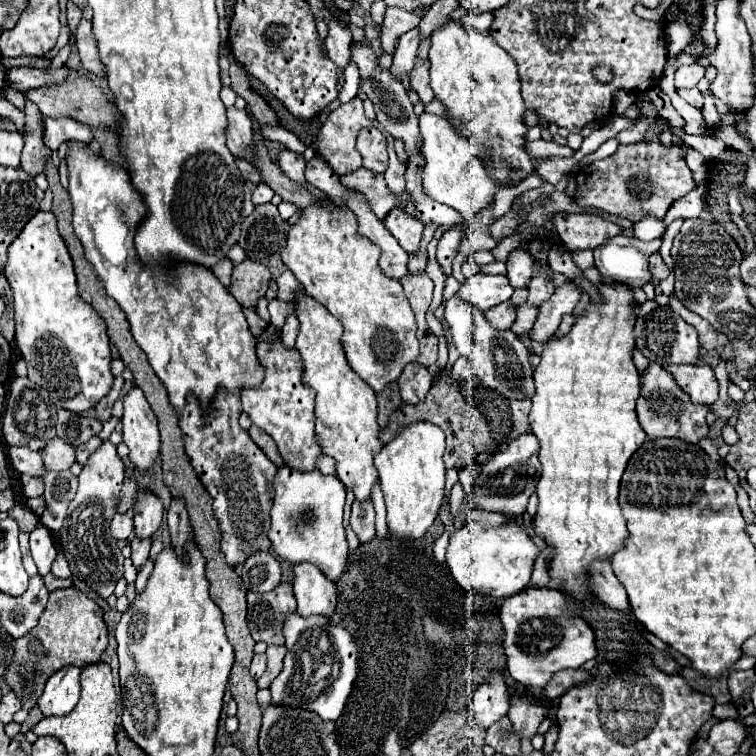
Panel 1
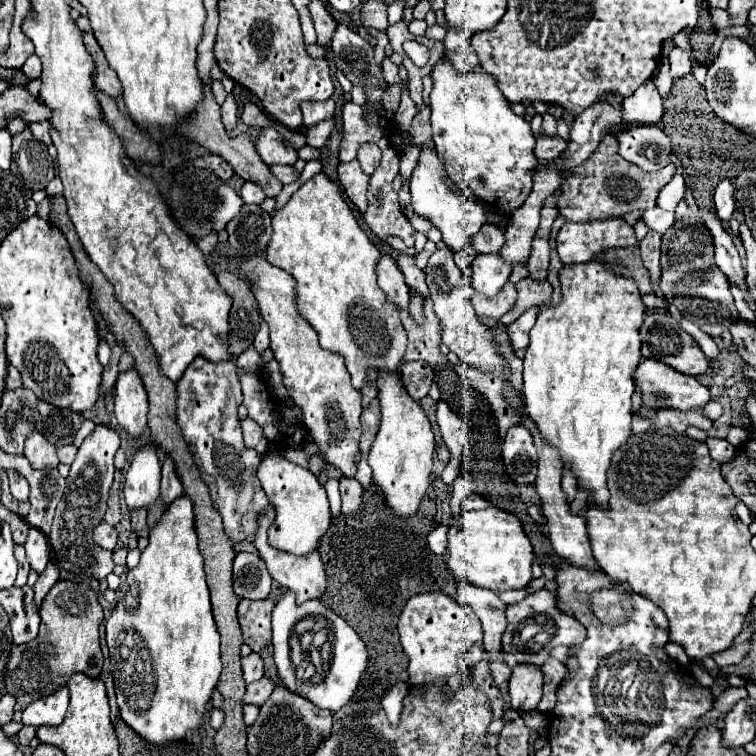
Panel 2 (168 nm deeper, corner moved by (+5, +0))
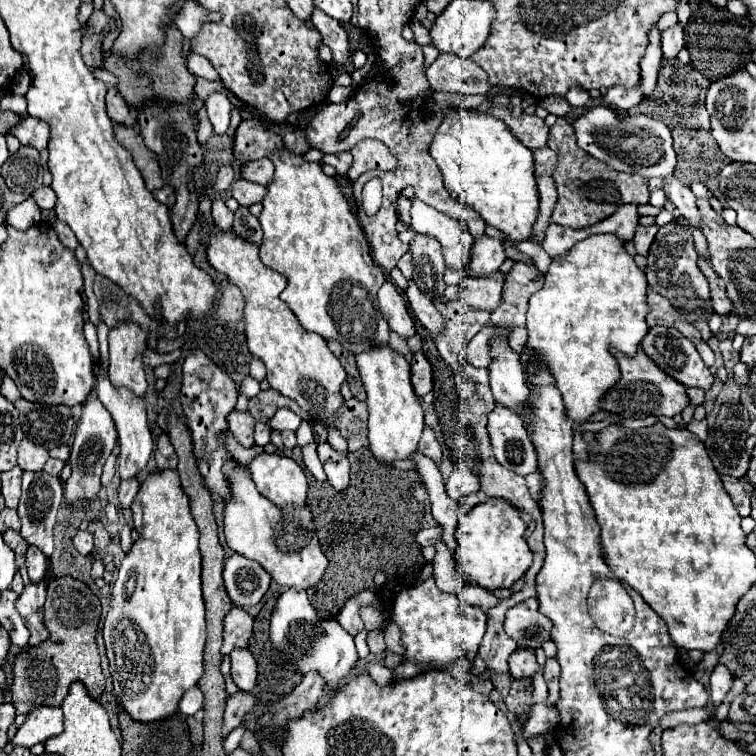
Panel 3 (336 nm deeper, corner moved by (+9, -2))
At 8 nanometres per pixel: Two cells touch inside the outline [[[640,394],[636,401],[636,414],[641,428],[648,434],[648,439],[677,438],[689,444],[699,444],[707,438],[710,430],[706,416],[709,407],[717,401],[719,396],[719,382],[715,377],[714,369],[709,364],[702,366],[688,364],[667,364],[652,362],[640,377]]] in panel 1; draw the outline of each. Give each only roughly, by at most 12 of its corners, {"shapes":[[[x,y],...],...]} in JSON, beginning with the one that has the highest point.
{"shapes":[[[661,363],[640,377],[636,414],[648,439],[699,444],[707,405]],[[667,364],[691,402],[711,406],[719,382],[709,364]]]}

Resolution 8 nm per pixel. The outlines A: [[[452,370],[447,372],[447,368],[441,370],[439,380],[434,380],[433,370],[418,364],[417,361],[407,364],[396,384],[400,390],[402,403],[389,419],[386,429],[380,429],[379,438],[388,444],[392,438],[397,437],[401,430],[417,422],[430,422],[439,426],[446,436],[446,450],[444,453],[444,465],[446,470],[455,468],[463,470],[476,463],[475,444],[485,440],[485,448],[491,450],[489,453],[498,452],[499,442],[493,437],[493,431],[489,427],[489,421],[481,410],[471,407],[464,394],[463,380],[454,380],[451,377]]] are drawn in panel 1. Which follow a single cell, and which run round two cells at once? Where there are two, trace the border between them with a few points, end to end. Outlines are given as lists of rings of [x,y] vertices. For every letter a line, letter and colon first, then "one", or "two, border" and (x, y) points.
A: two, border (434, 380), (424, 397), (418, 402), (413, 404), (402, 403)

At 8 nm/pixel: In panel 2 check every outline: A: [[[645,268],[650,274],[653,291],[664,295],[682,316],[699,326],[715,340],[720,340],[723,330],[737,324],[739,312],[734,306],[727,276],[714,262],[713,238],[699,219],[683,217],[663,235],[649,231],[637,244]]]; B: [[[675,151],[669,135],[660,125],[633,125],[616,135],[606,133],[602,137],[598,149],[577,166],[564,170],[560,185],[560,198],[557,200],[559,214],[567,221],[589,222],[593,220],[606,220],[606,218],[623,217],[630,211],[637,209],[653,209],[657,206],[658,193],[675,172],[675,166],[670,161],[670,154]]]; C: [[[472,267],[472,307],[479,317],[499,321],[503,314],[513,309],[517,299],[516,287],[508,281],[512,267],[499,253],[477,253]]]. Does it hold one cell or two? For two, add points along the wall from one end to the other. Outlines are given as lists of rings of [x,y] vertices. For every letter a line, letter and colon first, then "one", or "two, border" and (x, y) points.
A: two, border (661, 235), (659, 263), (658, 291)
B: two, border (615, 135), (617, 153), (641, 169), (653, 171), (658, 170), (665, 164), (671, 163)
C: two, border (508, 282), (492, 296), (486, 296), (481, 292), (473, 291)

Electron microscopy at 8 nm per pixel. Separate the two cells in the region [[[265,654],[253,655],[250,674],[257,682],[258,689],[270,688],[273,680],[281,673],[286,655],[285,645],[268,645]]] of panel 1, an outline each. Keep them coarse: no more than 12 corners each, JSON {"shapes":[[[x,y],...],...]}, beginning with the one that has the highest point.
{"shapes":[[[268,645],[266,670],[257,680],[258,689],[270,688],[281,673],[285,645]],[[265,654],[253,655],[250,674],[256,681],[266,670]]]}

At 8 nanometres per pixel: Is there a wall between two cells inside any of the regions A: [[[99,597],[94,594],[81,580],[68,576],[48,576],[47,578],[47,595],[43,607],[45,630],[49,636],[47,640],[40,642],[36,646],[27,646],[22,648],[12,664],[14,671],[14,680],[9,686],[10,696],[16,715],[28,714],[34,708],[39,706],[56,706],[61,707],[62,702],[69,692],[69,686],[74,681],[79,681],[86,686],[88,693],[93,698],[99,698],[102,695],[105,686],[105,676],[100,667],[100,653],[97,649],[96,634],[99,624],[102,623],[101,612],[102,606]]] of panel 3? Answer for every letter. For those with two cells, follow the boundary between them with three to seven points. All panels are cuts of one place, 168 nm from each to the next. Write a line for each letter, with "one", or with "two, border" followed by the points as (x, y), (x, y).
A: one

